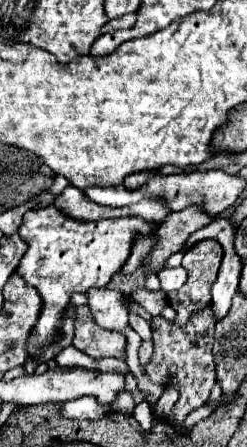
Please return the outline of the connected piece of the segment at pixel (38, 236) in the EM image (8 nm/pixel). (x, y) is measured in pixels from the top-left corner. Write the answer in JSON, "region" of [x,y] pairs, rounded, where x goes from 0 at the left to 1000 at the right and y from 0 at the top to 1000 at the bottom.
{"region":[[[215,456],[101,479],[101,497],[77,510],[85,532],[117,546],[117,559],[85,577],[69,613],[134,644],[158,649],[174,667],[174,698],[150,716],[134,747],[117,752],[117,792],[158,796],[182,779],[231,765],[231,725],[247,698],[279,680],[296,653],[352,653],[360,644],[417,644],[441,626],[498,600],[506,582],[530,568],[530,550],[563,528],[603,528],[619,501],[579,488],[522,483],[474,492],[296,492],[287,483],[231,470]]]}

